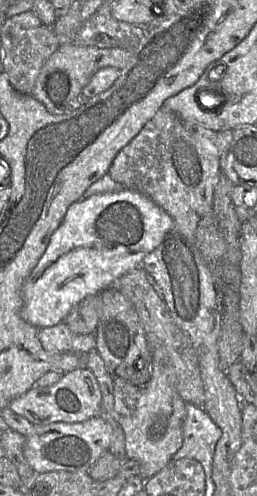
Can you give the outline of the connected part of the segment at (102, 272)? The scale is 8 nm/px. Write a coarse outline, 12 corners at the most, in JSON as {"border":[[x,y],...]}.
{"border":[[127,188],[71,204],[23,285],[62,323],[142,266],[173,224]]}

